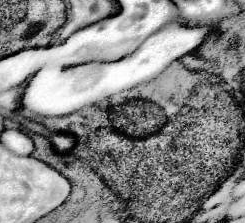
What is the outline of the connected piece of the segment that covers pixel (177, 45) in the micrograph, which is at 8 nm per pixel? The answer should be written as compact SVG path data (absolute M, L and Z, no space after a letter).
M171 23L163 27L159 33L153 33L151 37L145 39L143 45L133 55L127 55L115 63L85 63L85 65L75 65L75 67L43 67L41 73L35 73L23 95L21 95L21 109L31 111L39 117L63 117L71 115L75 111L81 111L85 107L93 107L105 99L111 99L113 95L133 89L141 83L153 81L157 75L161 75L173 61L179 57L191 53L197 49L203 39L207 37L209 29L201 27L187 27L179 23Z

